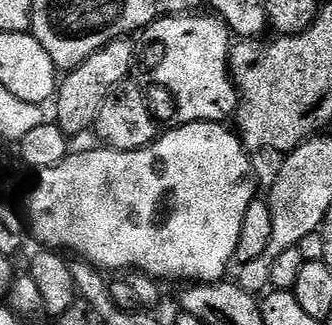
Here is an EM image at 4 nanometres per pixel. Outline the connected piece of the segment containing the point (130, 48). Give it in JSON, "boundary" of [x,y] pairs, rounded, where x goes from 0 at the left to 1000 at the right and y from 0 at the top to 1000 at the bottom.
{"boundary":[[[401,120],[340,123],[301,154],[289,154],[289,166],[265,175],[250,197],[208,212],[184,237],[169,286],[169,323],[175,320],[169,378],[196,400],[202,418],[232,425],[244,406],[268,409],[280,397],[289,351],[301,351],[301,326],[313,317],[313,302],[325,302],[325,277],[337,277],[349,252],[395,231],[407,185],[410,135]]]}

